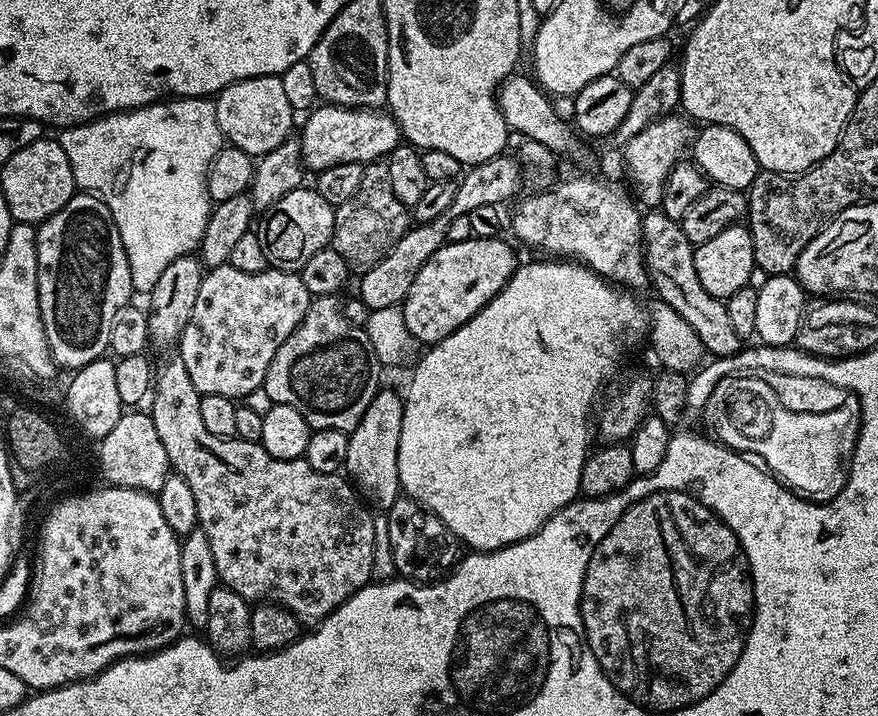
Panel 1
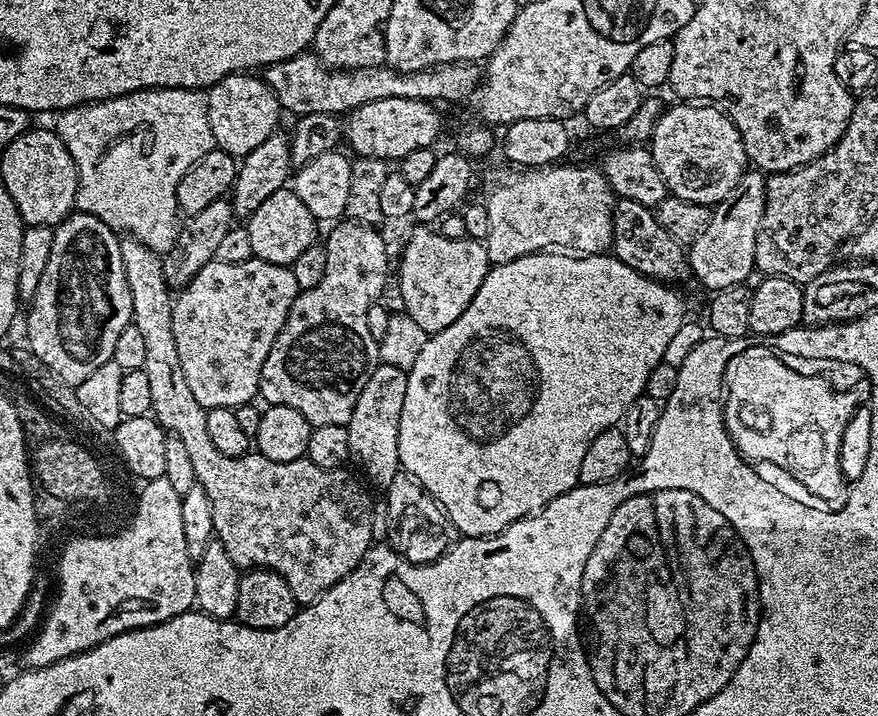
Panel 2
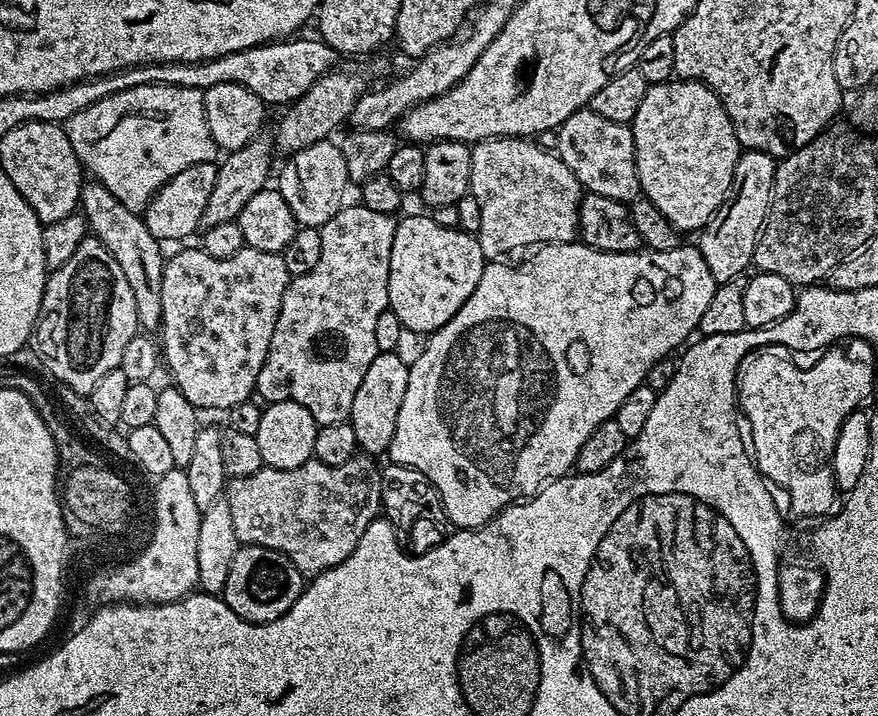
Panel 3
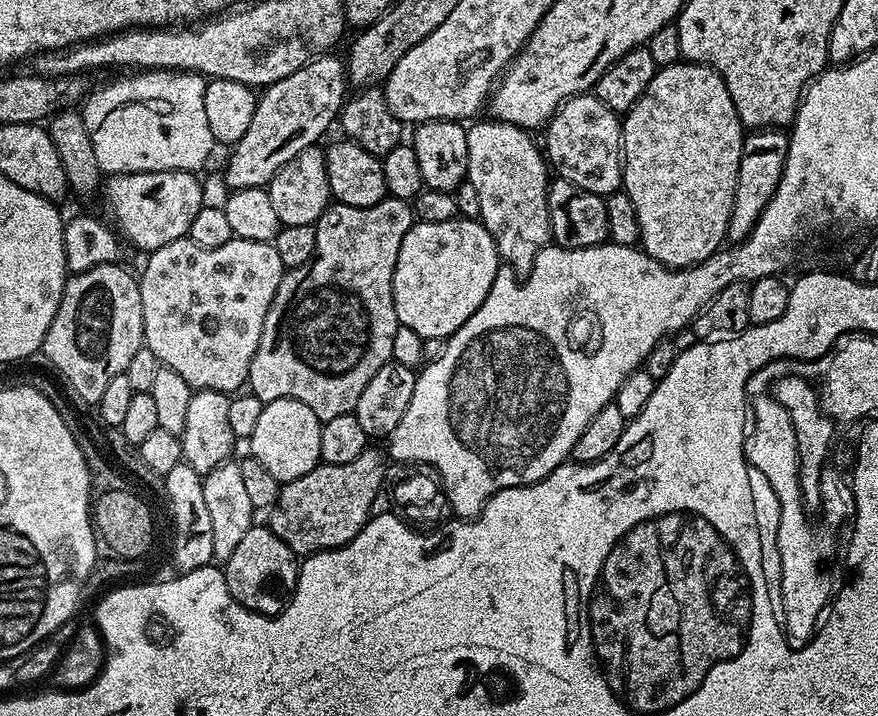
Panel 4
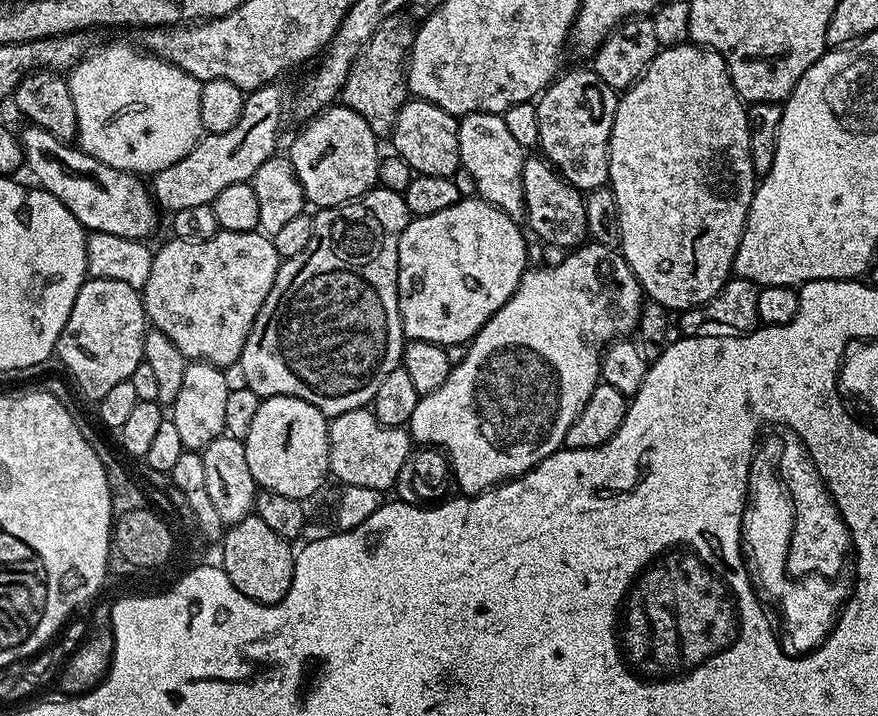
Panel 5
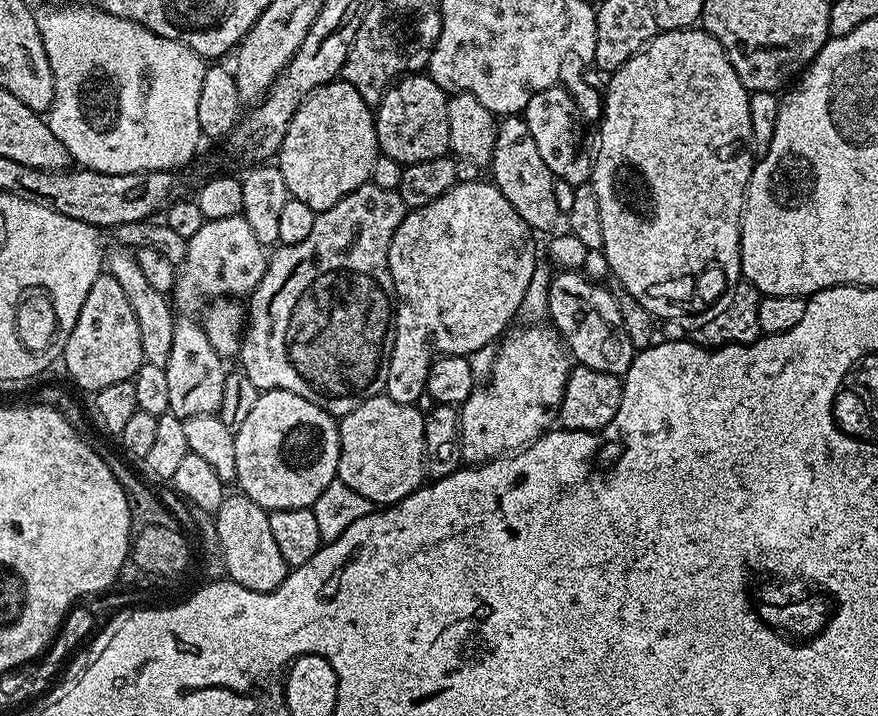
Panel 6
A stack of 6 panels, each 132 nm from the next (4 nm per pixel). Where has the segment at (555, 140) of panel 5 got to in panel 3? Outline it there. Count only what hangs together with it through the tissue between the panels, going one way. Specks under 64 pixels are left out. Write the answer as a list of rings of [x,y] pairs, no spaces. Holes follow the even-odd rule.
[[[590,106],[580,108],[560,125],[555,153],[562,162],[566,162],[566,166],[570,166],[570,172],[578,178],[585,193],[602,194],[602,198],[625,202],[631,202],[641,195],[634,134],[627,124],[610,122],[610,118],[594,114]]]

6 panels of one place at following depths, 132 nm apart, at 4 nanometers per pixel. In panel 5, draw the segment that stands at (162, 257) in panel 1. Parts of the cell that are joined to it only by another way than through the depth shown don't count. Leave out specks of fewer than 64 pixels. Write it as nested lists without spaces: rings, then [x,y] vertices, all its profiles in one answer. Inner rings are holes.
[[[112,44],[101,52],[93,51],[67,73],[66,79],[74,98],[74,110],[78,113],[79,147],[111,168],[133,174],[161,172],[166,166],[174,166],[174,162],[186,158],[204,132],[200,113],[201,81],[170,62],[145,54],[139,47]]]

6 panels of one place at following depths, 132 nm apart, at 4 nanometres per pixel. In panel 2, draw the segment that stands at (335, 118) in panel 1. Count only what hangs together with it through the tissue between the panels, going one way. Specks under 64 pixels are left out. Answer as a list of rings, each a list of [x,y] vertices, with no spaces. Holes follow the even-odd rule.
[[[378,98],[378,102],[366,102],[353,112],[347,113],[342,124],[342,136],[353,148],[356,156],[373,156],[379,160],[398,162],[406,158],[414,150],[433,147],[440,136],[440,112],[435,103],[426,100],[411,100],[410,98]]]

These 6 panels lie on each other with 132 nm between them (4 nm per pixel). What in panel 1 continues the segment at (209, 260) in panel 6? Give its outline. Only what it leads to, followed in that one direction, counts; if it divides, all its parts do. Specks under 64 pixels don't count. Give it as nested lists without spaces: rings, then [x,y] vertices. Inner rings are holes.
[[[227,263],[217,268],[207,269],[202,278],[202,286],[198,286],[198,298],[194,302],[194,311],[186,322],[186,330],[180,332],[178,341],[178,349],[180,348],[178,359],[182,362],[182,366],[186,366],[186,374],[190,374],[190,382],[194,382],[194,390],[198,390],[201,396],[222,394],[226,398],[239,401],[252,391],[263,388],[266,370],[270,370],[270,362],[274,362],[274,354],[278,354],[278,346],[282,346],[282,342],[286,342],[286,338],[290,338],[290,334],[294,334],[296,327],[306,318],[306,310],[311,306],[313,299],[306,290],[302,278],[294,272],[281,272],[278,268],[269,267],[266,272],[246,274],[243,270],[234,270],[234,266]]]

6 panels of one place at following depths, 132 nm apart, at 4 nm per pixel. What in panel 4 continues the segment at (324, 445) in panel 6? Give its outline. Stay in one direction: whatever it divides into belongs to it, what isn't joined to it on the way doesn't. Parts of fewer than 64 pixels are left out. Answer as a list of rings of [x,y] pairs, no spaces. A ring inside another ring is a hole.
[[[270,400],[262,410],[258,423],[254,425],[254,434],[250,441],[251,459],[262,462],[270,474],[281,482],[294,478],[302,478],[302,474],[310,474],[320,458],[320,425],[321,420],[306,406],[297,400]]]

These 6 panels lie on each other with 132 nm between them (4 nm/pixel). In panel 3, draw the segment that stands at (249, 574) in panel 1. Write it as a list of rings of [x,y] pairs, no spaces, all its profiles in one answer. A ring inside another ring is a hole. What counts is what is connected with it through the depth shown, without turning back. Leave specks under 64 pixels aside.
[[[98,182],[85,183],[80,192],[80,208],[88,222],[88,231],[95,239],[110,250],[114,262],[122,266],[122,274],[126,274],[126,283],[134,294],[134,310],[138,314],[140,328],[144,330],[159,329],[162,318],[162,274],[166,252],[163,252],[161,241],[150,234],[143,215],[130,211],[106,186]],[[357,454],[350,458],[350,462],[342,462],[342,466],[326,466],[313,458],[290,470],[265,466],[249,476],[233,476],[226,485],[226,499],[230,518],[234,518],[234,532],[241,544],[257,544],[286,554],[306,578],[322,574],[346,562],[362,534],[366,534],[366,526],[381,515],[381,471],[381,465],[373,457]]]

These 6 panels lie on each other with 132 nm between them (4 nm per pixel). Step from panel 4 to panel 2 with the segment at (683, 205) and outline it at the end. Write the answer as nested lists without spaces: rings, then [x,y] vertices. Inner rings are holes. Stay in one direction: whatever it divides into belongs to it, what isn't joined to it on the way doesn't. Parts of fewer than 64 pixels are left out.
[[[676,102],[673,108],[672,105],[665,107],[652,131],[650,147],[652,161],[658,166],[669,193],[678,198],[686,198],[686,202],[698,202],[709,206],[720,204],[722,198],[726,198],[730,190],[738,186],[738,178],[742,178],[750,164],[734,122],[730,122],[730,118],[719,108],[705,106],[700,102]]]

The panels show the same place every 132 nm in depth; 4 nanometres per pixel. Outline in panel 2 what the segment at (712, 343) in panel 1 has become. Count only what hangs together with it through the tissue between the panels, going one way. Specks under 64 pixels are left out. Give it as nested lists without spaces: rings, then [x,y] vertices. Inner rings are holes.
[[[617,199],[612,209],[611,255],[624,264],[630,265],[644,276],[661,282],[676,282],[689,271],[685,245],[679,244],[670,234],[666,234],[662,222],[658,222],[655,211],[642,202]]]

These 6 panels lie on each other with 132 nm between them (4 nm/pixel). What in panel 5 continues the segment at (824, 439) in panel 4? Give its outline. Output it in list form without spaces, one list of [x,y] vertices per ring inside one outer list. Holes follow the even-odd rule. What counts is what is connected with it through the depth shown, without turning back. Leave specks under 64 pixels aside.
[[[786,444],[780,452],[777,468],[792,502],[792,530],[787,568],[794,578],[801,576],[838,576],[850,550],[850,533],[840,518],[838,507],[832,503],[831,493],[817,471],[811,456],[799,444]]]

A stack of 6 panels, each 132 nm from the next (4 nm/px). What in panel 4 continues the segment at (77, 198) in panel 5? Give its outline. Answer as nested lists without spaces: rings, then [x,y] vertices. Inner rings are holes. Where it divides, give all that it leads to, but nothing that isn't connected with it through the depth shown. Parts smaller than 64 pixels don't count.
[[[194,172],[112,174],[103,185],[102,197],[108,203],[109,210],[116,215],[115,227],[122,233],[123,239],[150,253],[158,250],[158,246],[166,246],[166,242],[187,237],[190,222],[194,222],[198,210],[202,210],[206,203],[200,178]]]

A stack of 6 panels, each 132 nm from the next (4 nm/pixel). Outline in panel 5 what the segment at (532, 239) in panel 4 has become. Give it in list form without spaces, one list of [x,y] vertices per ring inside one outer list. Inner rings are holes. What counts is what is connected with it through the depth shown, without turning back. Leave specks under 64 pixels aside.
[[[475,112],[459,117],[458,150],[460,166],[470,170],[474,177],[476,196],[493,208],[500,208],[513,218],[524,216],[524,191],[522,190],[522,170],[526,151],[518,137],[512,133],[503,115],[494,112]]]

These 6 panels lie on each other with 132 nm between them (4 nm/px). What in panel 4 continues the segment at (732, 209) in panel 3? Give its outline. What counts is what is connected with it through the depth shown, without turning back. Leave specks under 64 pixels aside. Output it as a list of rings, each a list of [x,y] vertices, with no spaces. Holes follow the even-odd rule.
[[[762,128],[749,131],[745,135],[734,190],[734,210],[730,214],[728,227],[729,241],[739,242],[750,235],[752,227],[766,210],[770,198],[778,190],[778,182],[784,173],[784,163],[788,153],[788,137],[789,133],[784,128]]]

